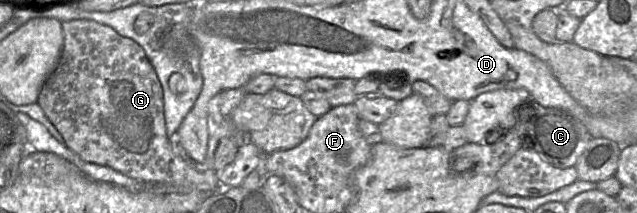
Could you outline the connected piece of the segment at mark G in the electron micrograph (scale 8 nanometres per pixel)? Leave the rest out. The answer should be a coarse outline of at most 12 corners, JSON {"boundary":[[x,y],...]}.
{"boundary":[[61,23],[37,103],[87,162],[211,193],[143,48]]}

